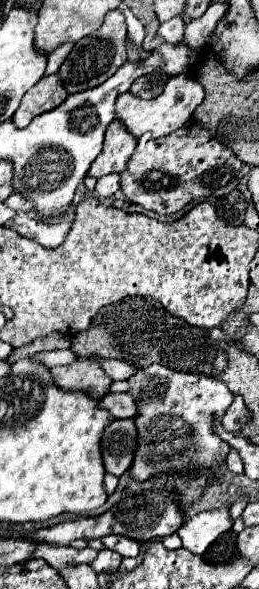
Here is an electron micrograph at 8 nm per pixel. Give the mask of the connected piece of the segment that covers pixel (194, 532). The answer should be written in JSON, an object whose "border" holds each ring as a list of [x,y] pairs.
{"border":[[[214,509],[194,515],[178,529],[178,535],[182,539],[184,549],[200,555],[210,547],[210,543],[214,543],[230,527],[232,527],[232,519],[228,515],[228,509]]]}

